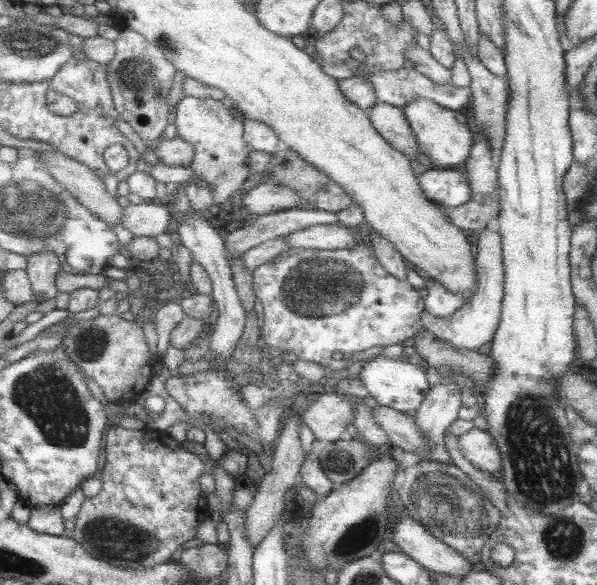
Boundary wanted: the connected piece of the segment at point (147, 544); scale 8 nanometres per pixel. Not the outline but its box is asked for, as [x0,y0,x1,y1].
[72,427,216,569]

